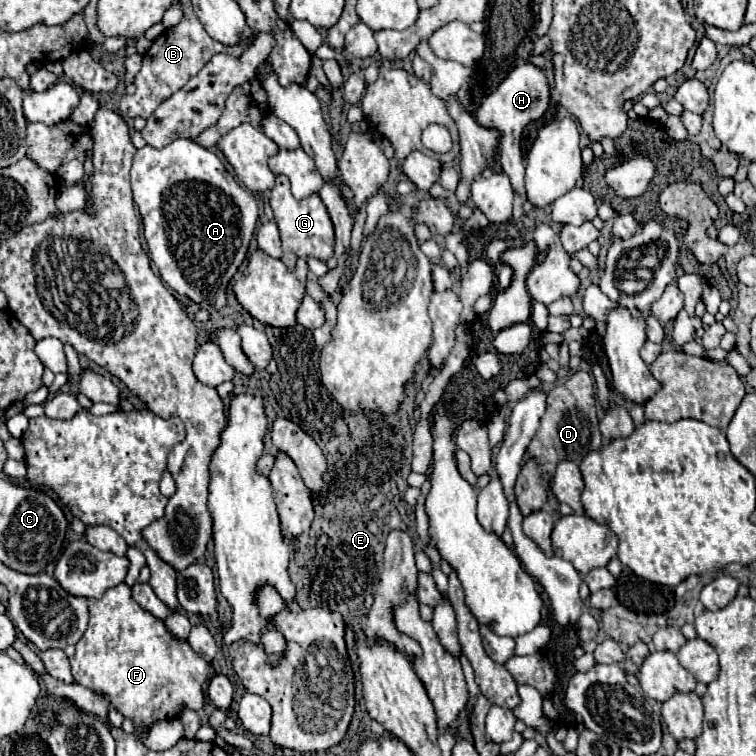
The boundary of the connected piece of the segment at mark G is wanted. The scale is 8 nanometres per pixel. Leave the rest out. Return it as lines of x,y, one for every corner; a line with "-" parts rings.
284,175
276,177
276,187
270,195
270,207
276,217
276,225
282,237
282,261
288,269
294,269
298,257
314,257
320,261
328,261
334,253
334,225
330,221
330,215
318,195
310,195
302,201
294,199
290,193
290,181

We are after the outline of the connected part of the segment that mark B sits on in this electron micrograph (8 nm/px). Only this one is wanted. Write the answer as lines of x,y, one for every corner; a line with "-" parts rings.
182,1
182,7
184,7
182,21
176,27
164,31
158,39
154,39
152,47
146,51
146,55
142,59
142,69
134,77
136,93
132,97
124,97
118,103
118,111
124,117
130,117
130,119
144,117
144,119
148,119
162,101
166,101
174,91
184,87
190,77
197,75
202,67
208,63
212,55
228,51
228,53
238,57
242,53
240,45
232,47
232,45
222,45
222,43
214,41
206,33
206,29
202,27
200,19
194,15
190,1

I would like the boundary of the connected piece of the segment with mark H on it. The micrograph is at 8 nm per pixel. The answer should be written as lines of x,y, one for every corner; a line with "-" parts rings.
522,63
514,69
510,69
510,73
504,77
504,81
498,85
498,89
494,93
490,93
478,107
476,111
476,121
484,127
494,127
498,129
502,135
500,139
500,163
504,173
508,175
508,179
512,181
514,191
526,195
524,191
524,159
522,159
522,151
520,151
520,143
522,143
522,129
532,123
542,119
542,115
548,111
550,107
550,87
548,87
548,79
544,75
544,71
532,63

